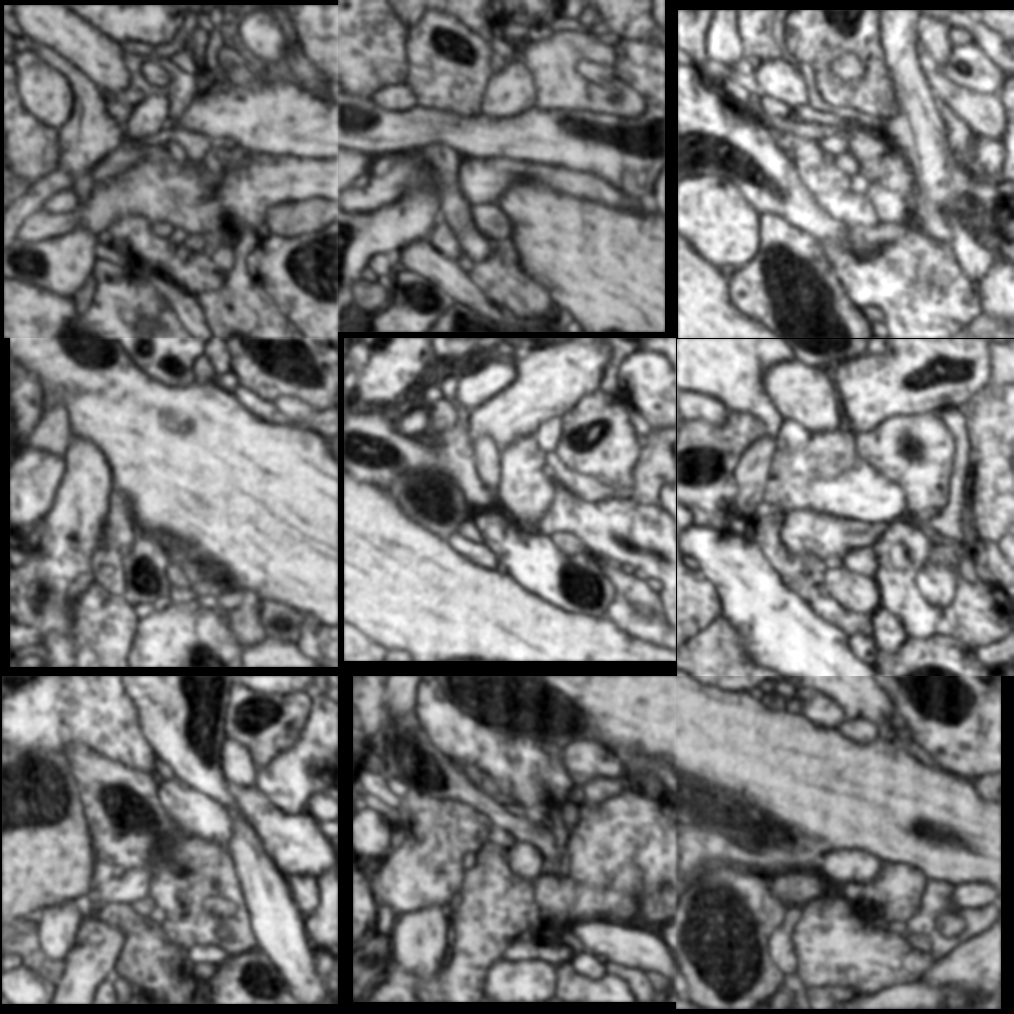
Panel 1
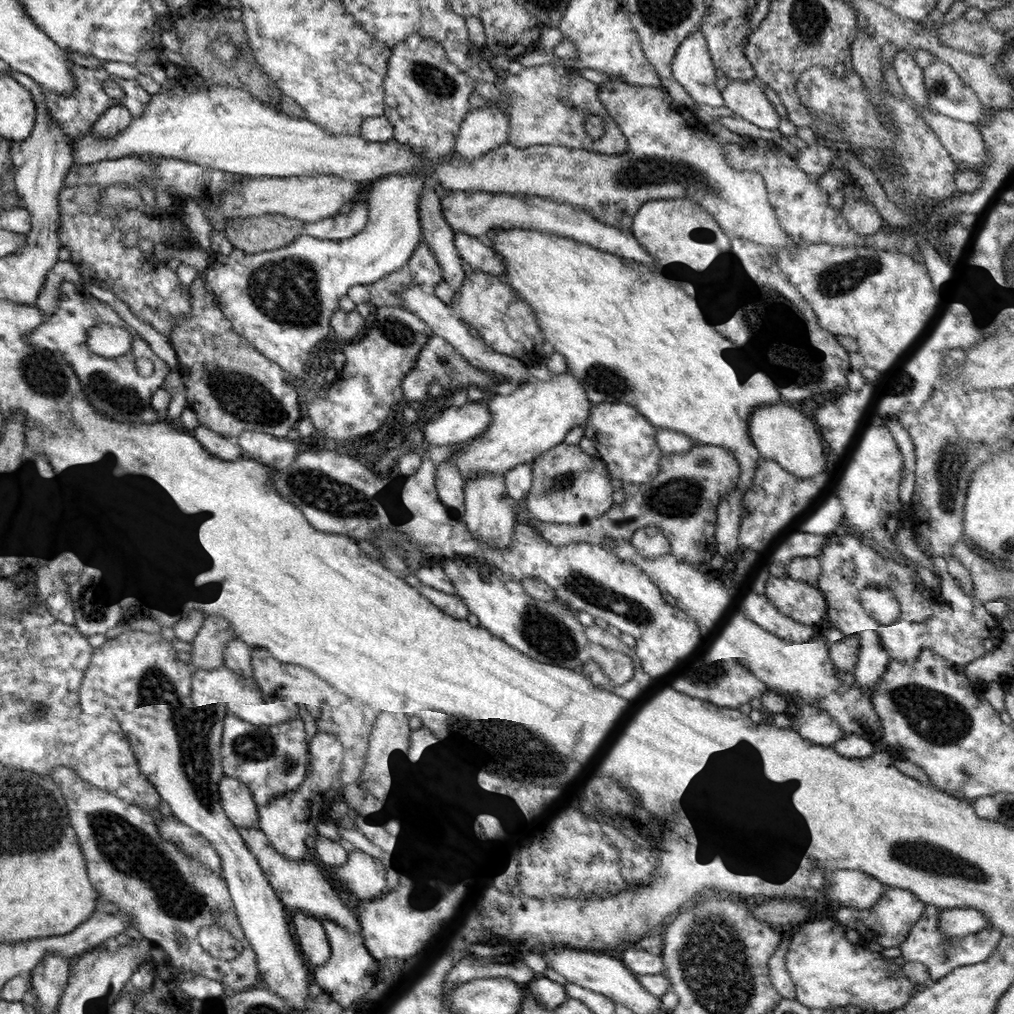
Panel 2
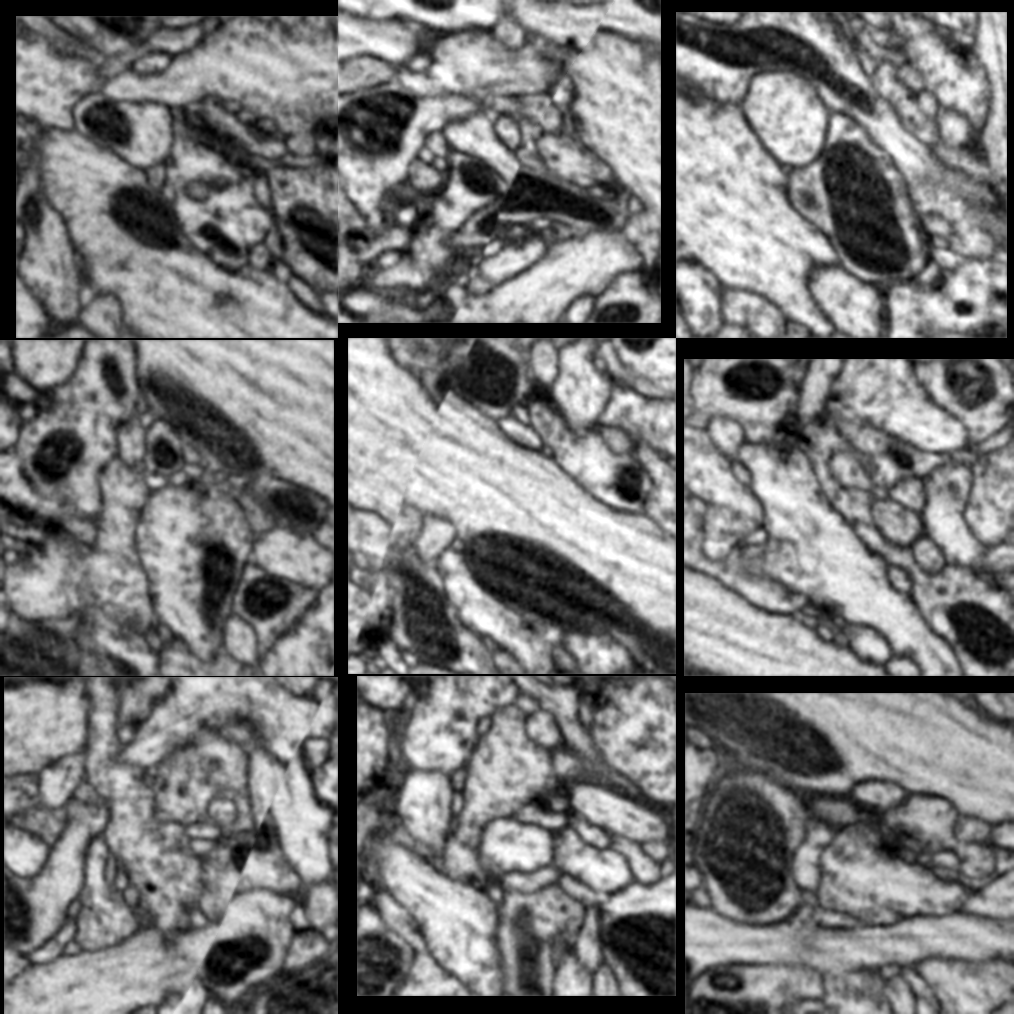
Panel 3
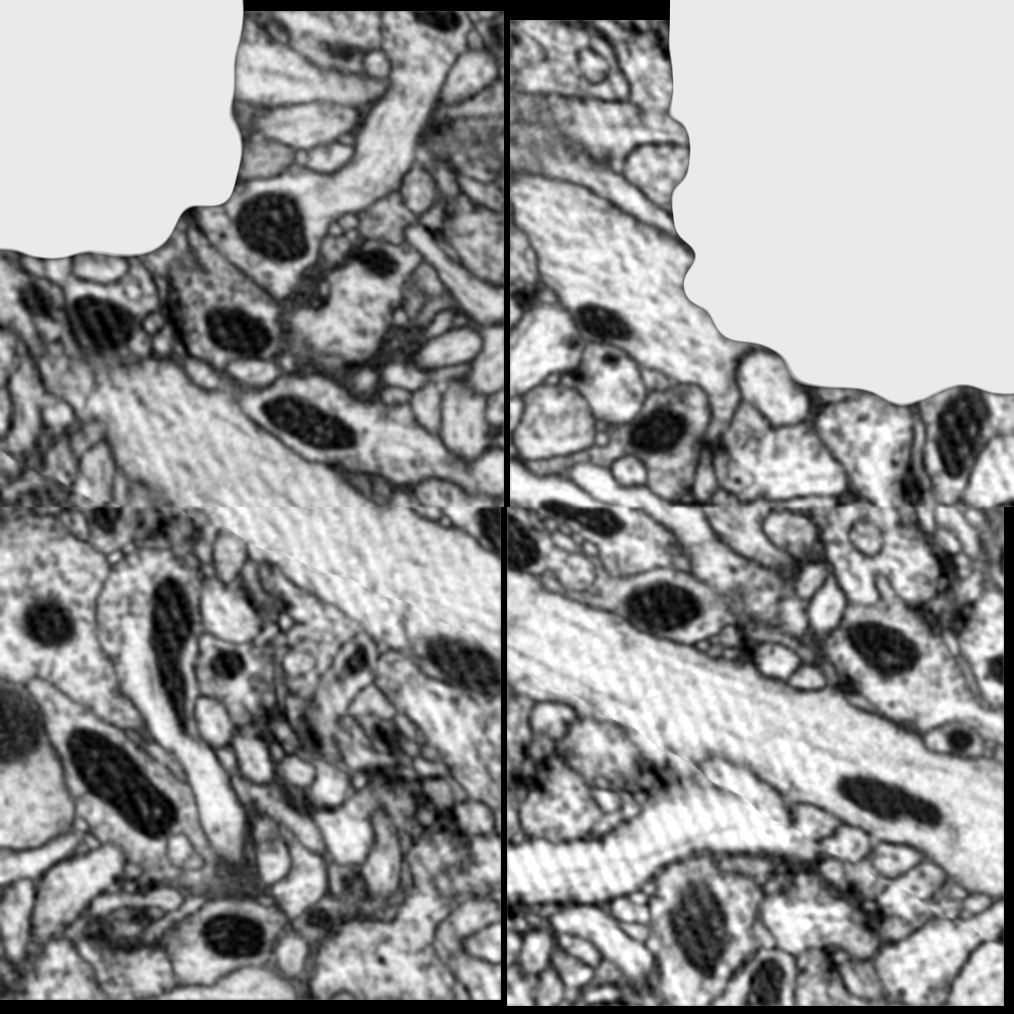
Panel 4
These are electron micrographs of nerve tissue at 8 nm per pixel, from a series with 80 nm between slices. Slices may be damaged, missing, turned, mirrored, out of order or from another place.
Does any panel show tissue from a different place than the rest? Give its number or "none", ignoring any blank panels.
none

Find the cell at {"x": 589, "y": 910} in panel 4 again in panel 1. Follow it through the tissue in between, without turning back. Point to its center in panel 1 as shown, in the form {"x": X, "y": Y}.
{"x": 633, "y": 948}

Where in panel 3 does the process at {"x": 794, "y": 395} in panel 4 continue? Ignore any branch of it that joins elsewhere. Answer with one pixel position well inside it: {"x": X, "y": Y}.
{"x": 855, "y": 306}

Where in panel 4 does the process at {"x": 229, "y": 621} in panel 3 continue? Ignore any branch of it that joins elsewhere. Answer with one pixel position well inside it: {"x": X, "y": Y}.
{"x": 212, "y": 719}

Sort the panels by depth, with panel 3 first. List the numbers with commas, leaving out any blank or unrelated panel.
3, 1, 2, 4

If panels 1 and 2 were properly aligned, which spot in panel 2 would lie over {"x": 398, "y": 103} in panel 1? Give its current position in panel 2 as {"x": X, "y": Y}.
{"x": 373, "y": 132}

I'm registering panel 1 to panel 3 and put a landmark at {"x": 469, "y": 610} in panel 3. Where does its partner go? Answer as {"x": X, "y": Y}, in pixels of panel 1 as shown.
{"x": 448, "y": 734}

